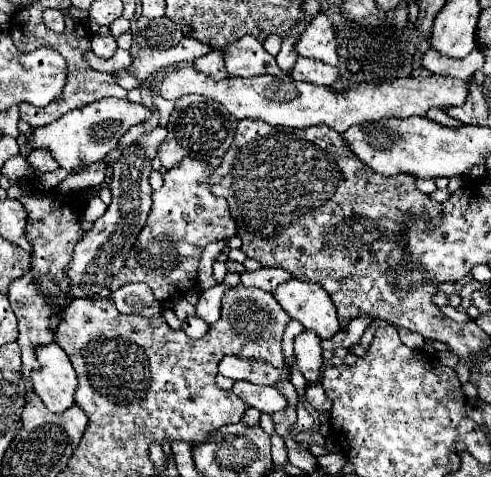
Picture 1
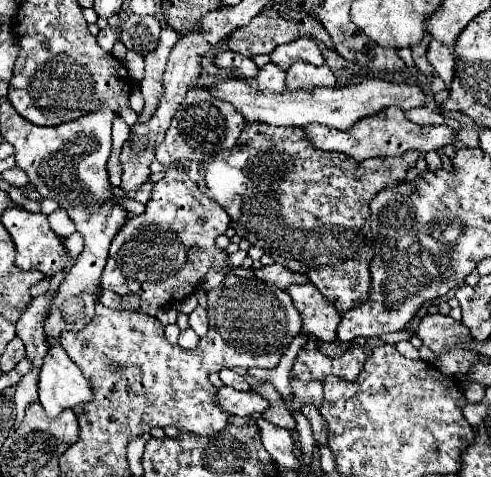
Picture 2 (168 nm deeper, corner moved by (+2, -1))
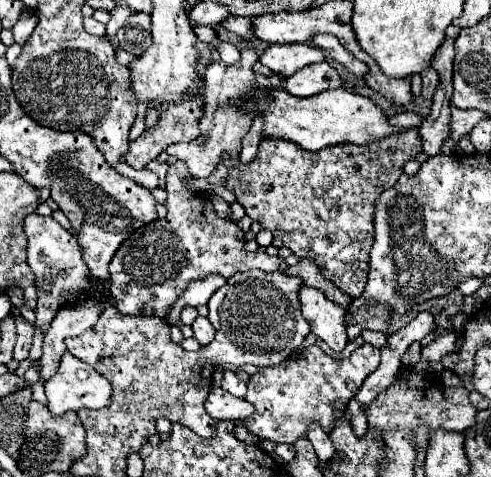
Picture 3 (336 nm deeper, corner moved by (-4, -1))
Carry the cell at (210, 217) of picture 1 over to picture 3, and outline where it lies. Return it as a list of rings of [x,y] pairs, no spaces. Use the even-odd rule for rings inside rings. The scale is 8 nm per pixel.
[[[176,161],[168,169],[168,215],[154,223],[134,231],[114,253],[110,261],[110,293],[116,299],[116,309],[122,315],[154,315],[166,317],[168,309],[182,295],[192,279],[208,273],[230,277],[248,269],[262,271],[286,271],[288,265],[282,257],[270,257],[266,251],[246,251],[246,237],[236,223],[220,219],[204,195],[192,193],[184,185],[184,177],[190,177],[186,165]]]

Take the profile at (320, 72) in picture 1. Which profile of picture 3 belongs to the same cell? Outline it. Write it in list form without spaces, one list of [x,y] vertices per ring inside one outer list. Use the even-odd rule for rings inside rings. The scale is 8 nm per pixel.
[[[326,61],[306,65],[286,79],[286,91],[296,97],[312,97],[316,93],[342,87],[340,75]]]

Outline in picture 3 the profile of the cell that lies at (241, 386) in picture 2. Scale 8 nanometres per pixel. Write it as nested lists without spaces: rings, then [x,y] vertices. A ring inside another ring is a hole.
[[[226,371],[220,387],[226,389],[228,393],[232,393],[234,397],[244,397],[246,395],[246,383],[242,379],[238,379],[232,371]]]

